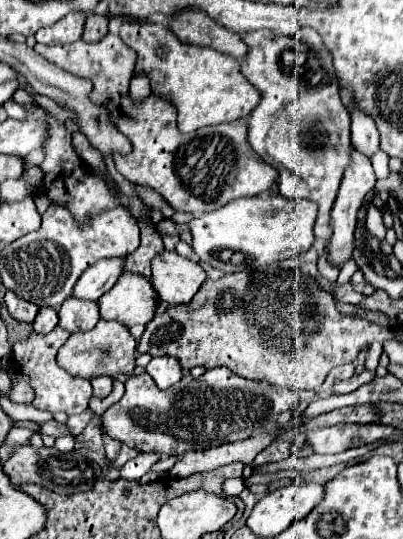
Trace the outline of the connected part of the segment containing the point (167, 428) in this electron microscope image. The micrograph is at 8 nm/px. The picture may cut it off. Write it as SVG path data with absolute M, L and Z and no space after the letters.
M224 366L212 368L200 378L184 376L166 390L160 390L148 372L142 372L126 380L122 400L102 414L102 426L130 448L144 446L138 452L154 452L156 448L158 454L174 456L250 438L270 422L272 414L290 410L294 404L296 394L290 388L274 386L266 380L246 380L224 370Z

